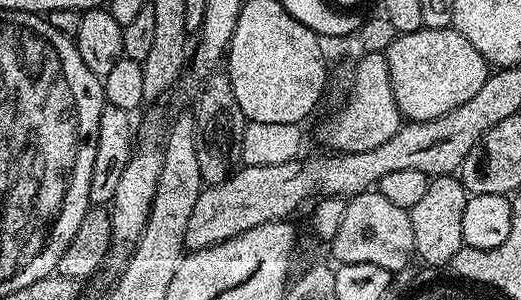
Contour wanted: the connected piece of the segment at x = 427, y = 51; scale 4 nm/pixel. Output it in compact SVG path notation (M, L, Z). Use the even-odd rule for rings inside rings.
M454 27L445 30L419 28L416 32L396 35L386 50L389 82L397 110L404 121L441 118L461 102L469 102L481 86L485 86L489 65L477 46Z

